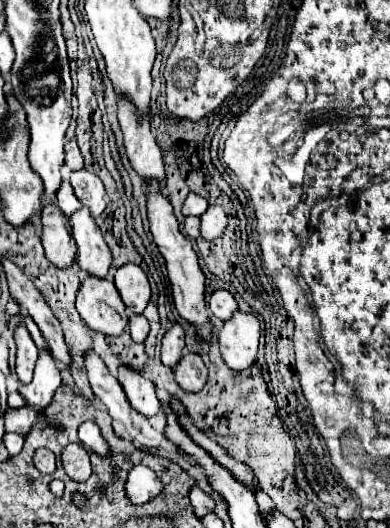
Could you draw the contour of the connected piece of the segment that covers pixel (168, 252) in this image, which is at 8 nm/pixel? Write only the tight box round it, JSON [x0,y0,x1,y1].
[146,187,210,341]

